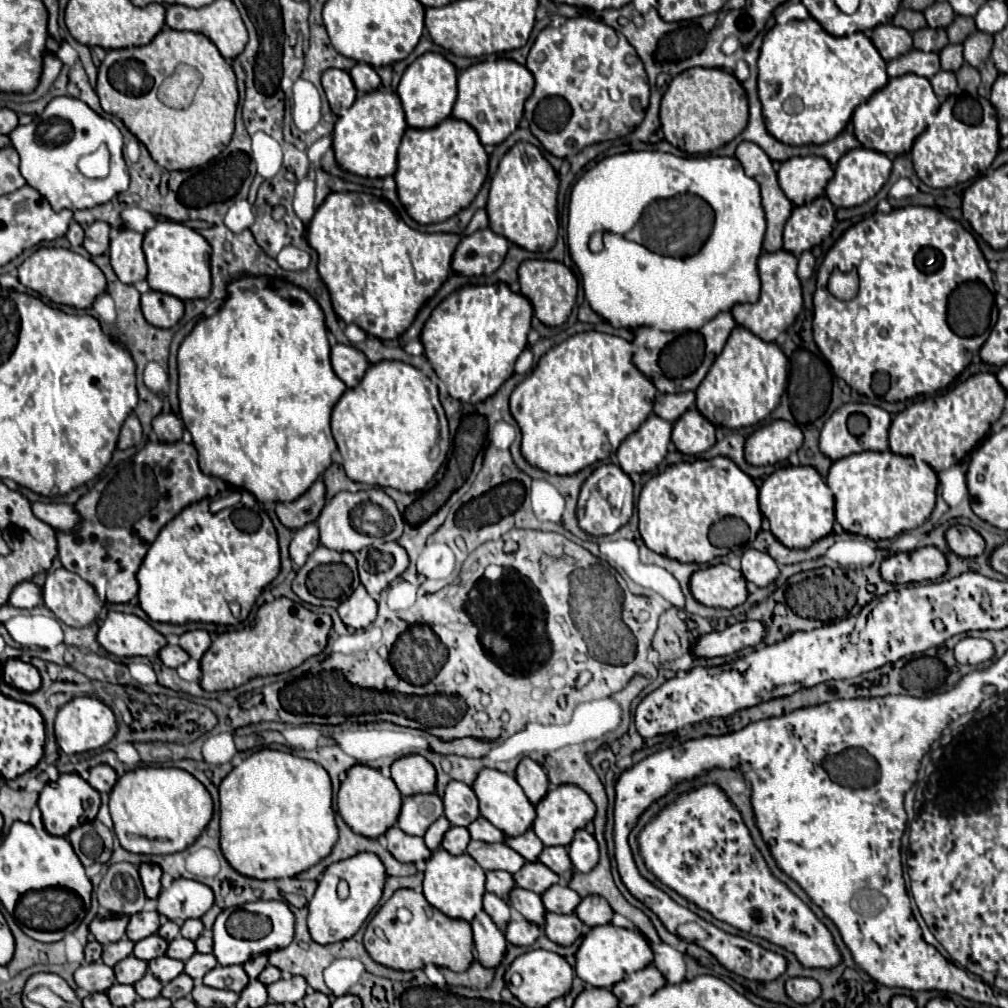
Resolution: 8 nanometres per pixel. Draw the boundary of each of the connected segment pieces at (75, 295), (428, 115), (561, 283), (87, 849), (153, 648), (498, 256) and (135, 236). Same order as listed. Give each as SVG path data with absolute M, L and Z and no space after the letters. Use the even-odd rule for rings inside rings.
M39 248L19 266L19 282L57 304L69 304L73 308L87 308L93 304L95 296L105 290L103 272L81 254L67 248Z
M427 52L419 56L403 74L397 94L403 104L405 120L413 128L433 128L441 120L451 116L453 104L457 100L457 70L439 52Z
M525 260L519 266L519 284L521 284L521 294L533 304L535 316L547 326L561 326L571 314L571 308L575 306L579 282L577 276L563 262Z
M97 819L73 828L67 838L73 844L73 850L79 856L83 866L91 866L93 858L103 858L105 850L111 856L114 841L113 830Z
M107 612L97 632L99 646L113 656L147 656L153 658L167 644L163 634L151 628L145 620L123 614Z
M491 228L477 230L459 242L451 268L465 276L491 274L501 266L507 248L509 242L505 236L495 234Z
M129 228L119 230L119 234L111 240L109 248L111 266L117 278L125 284L145 280L147 276L147 262L141 244L143 244L143 234Z

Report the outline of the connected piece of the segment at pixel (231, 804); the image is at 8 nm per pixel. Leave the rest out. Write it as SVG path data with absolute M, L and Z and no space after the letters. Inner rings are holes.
M263 748L237 764L219 786L221 852L247 878L297 876L325 858L337 842L331 802L331 780L323 766Z

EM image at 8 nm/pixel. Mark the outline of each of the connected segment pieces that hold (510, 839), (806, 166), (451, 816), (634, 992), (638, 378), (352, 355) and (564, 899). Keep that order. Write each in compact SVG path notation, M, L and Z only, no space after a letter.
M527 830L525 834L519 834L519 836L505 836L505 844L511 846L515 852L519 852L529 862L535 862L543 850L541 840L533 834L533 830Z
M797 156L785 160L777 176L785 196L801 206L825 192L825 186L833 178L833 168L821 156Z
M451 780L447 784L445 796L443 796L443 806L445 806L445 818L453 826L469 826L479 816L477 798L475 798L471 786L457 782L457 780Z
M647 966L643 970L637 970L629 978L617 982L611 992L617 996L621 1006L633 1006L639 1000L651 996L661 986L665 986L665 978L661 976L661 972L653 966Z
M595 330L575 334L543 354L535 370L519 384L519 392L515 388L511 394L511 414L515 420L519 416L519 428L523 434L521 452L529 464L549 474L575 474L615 452L619 444L653 412L655 396L657 388L653 382L633 366L631 342Z
M335 344L331 348L331 364L335 374L347 384L347 388L357 386L369 366L365 354L361 354L361 350L351 344Z
M553 884L549 890L545 890L545 894L541 894L541 900L549 912L573 914L575 906L581 902L581 896L565 884Z

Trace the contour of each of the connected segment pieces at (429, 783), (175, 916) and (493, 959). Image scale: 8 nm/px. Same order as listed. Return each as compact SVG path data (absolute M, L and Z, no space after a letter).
M409 754L395 760L391 764L391 778L403 796L435 790L435 768L419 754Z
M179 878L167 890L161 890L157 902L159 914L175 922L185 922L189 918L201 918L213 906L213 890L197 880Z
M485 910L477 912L471 926L473 926L473 940L479 952L479 962L491 968L497 966L503 960L507 948L507 940L503 932L495 926L495 922L489 918Z

